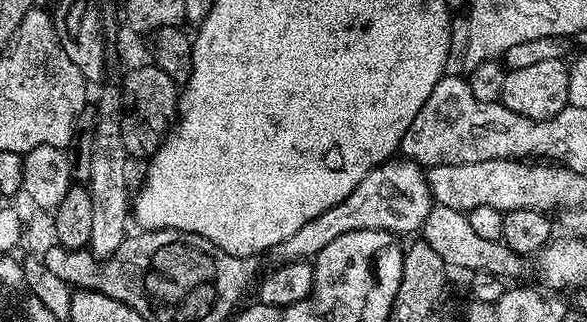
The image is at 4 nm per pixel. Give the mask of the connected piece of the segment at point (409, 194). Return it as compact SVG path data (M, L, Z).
M389 160L380 166L374 167L334 208L322 212L322 216L314 216L310 224L302 224L294 236L286 236L282 244L278 244L274 251L280 262L298 262L312 260L330 240L342 236L346 232L355 230L384 230L393 236L399 234L414 235L421 229L427 214L432 210L434 199L425 171L419 165L409 160Z

